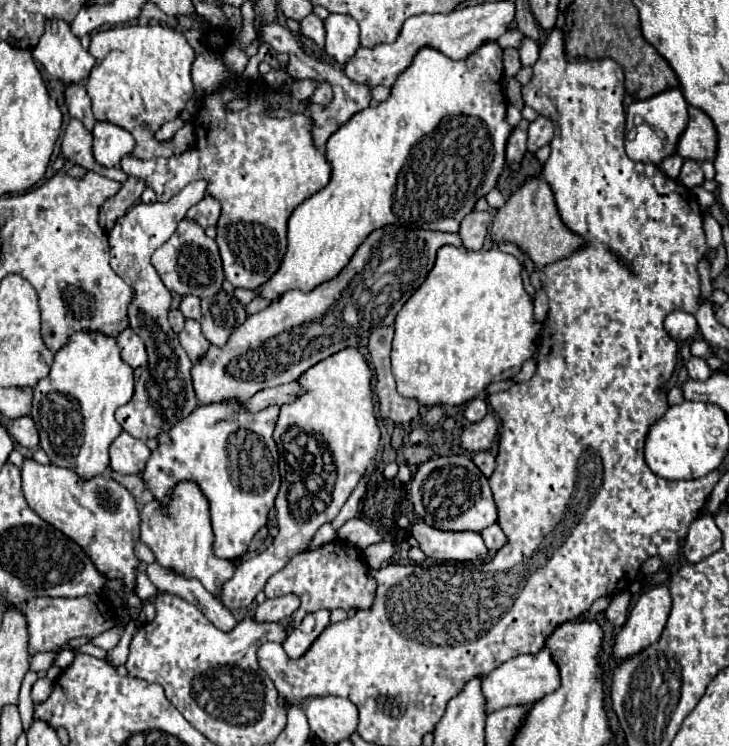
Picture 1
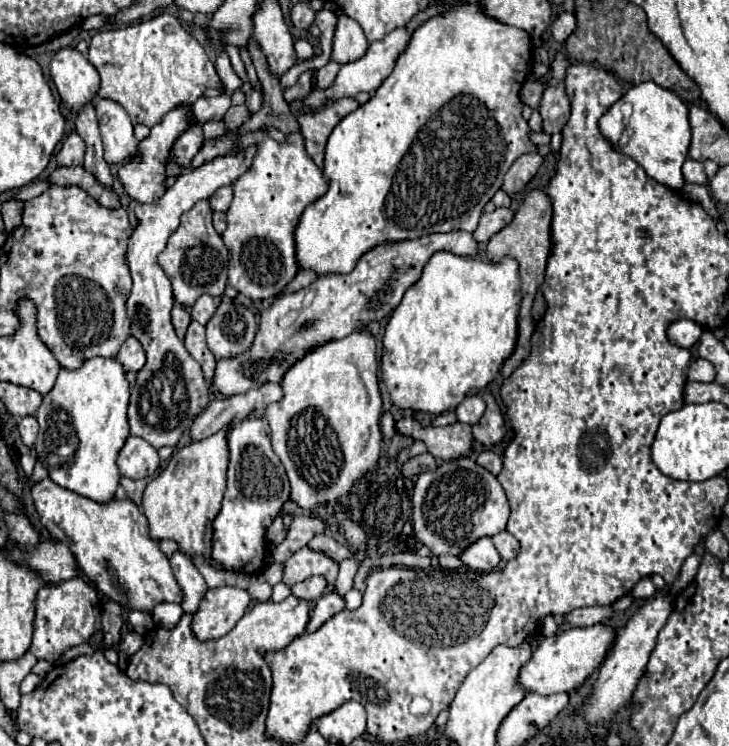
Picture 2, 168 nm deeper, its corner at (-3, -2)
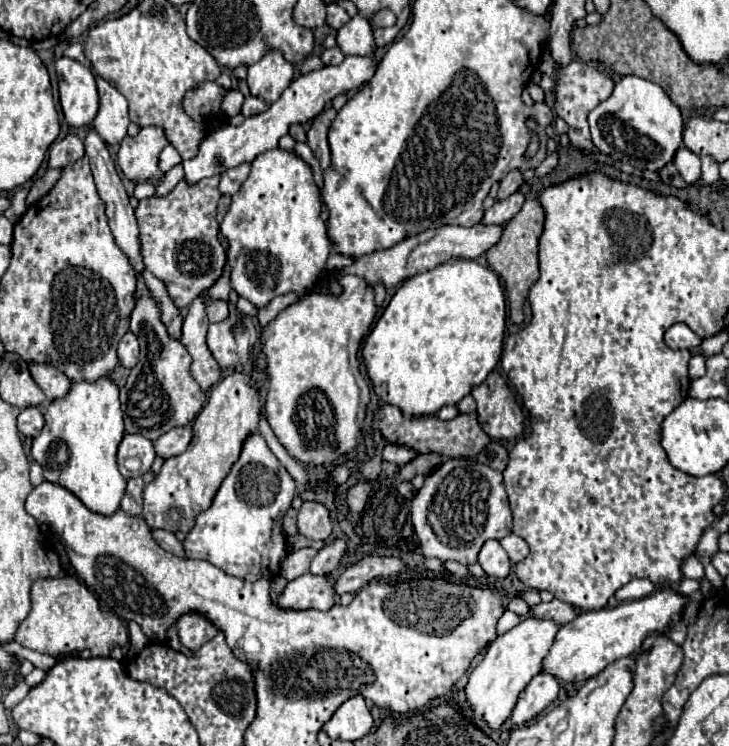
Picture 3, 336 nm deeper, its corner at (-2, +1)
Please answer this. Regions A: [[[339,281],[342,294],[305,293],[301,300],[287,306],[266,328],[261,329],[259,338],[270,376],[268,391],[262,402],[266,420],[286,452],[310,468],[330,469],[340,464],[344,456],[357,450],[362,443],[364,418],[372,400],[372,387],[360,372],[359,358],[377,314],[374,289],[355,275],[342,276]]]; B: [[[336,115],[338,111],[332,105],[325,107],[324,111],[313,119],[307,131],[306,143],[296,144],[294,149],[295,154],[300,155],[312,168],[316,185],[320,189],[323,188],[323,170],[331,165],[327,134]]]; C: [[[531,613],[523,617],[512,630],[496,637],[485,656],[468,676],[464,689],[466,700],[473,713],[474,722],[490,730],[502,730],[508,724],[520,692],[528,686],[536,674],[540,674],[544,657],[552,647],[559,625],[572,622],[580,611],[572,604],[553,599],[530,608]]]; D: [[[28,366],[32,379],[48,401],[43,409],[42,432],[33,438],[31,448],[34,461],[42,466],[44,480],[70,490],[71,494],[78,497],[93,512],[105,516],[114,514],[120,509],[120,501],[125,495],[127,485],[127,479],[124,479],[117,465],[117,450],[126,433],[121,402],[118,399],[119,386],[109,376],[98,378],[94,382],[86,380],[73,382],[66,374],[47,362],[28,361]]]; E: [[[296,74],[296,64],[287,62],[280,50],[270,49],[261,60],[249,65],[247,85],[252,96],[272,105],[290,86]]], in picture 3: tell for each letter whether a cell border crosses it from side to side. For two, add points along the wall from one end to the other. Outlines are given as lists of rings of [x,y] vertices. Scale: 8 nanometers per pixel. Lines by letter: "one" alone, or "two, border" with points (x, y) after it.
A: one
B: two, border (306, 143), (314, 157), (322, 170)
C: two, border (530, 614), (535, 617), (552, 619), (558, 625)
D: two, border (71, 381), (69, 389), (63, 395), (48, 402)
E: one

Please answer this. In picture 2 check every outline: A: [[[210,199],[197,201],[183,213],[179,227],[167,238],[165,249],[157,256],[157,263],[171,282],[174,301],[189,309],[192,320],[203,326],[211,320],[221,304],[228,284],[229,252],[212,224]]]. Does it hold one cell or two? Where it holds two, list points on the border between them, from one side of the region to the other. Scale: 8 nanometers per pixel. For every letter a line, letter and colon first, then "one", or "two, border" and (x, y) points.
A: two, border (221, 296), (205, 293), (188, 308)

